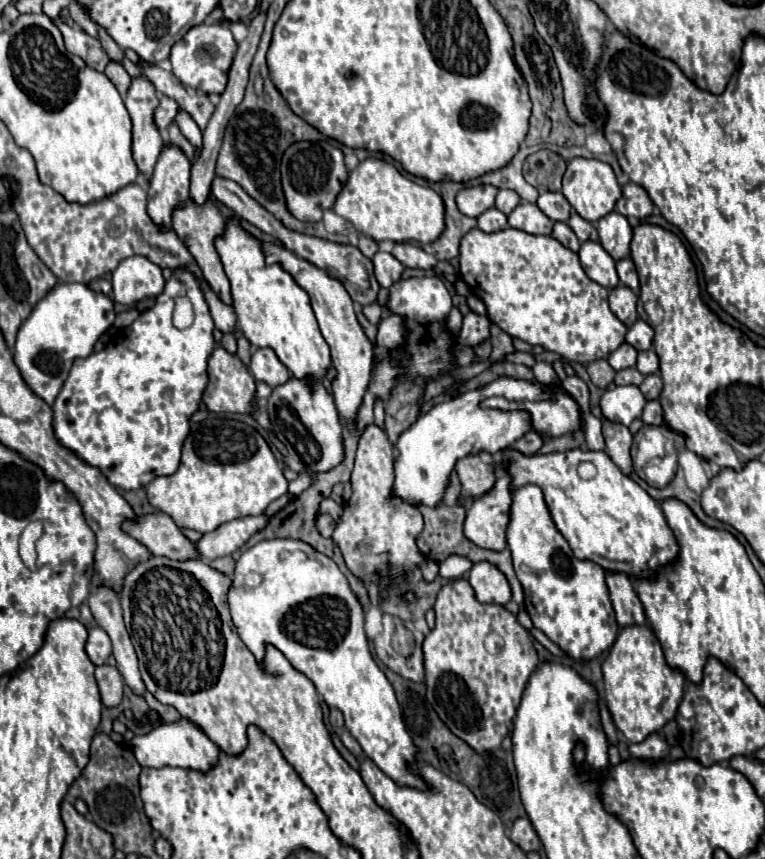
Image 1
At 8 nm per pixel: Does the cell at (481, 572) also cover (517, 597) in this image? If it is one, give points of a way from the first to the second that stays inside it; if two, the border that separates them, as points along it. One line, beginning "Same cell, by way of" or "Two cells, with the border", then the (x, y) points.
Two cells, with the border (473, 564), (487, 561), (498, 567), (506, 576), (511, 587), (512, 597), (505, 606)

